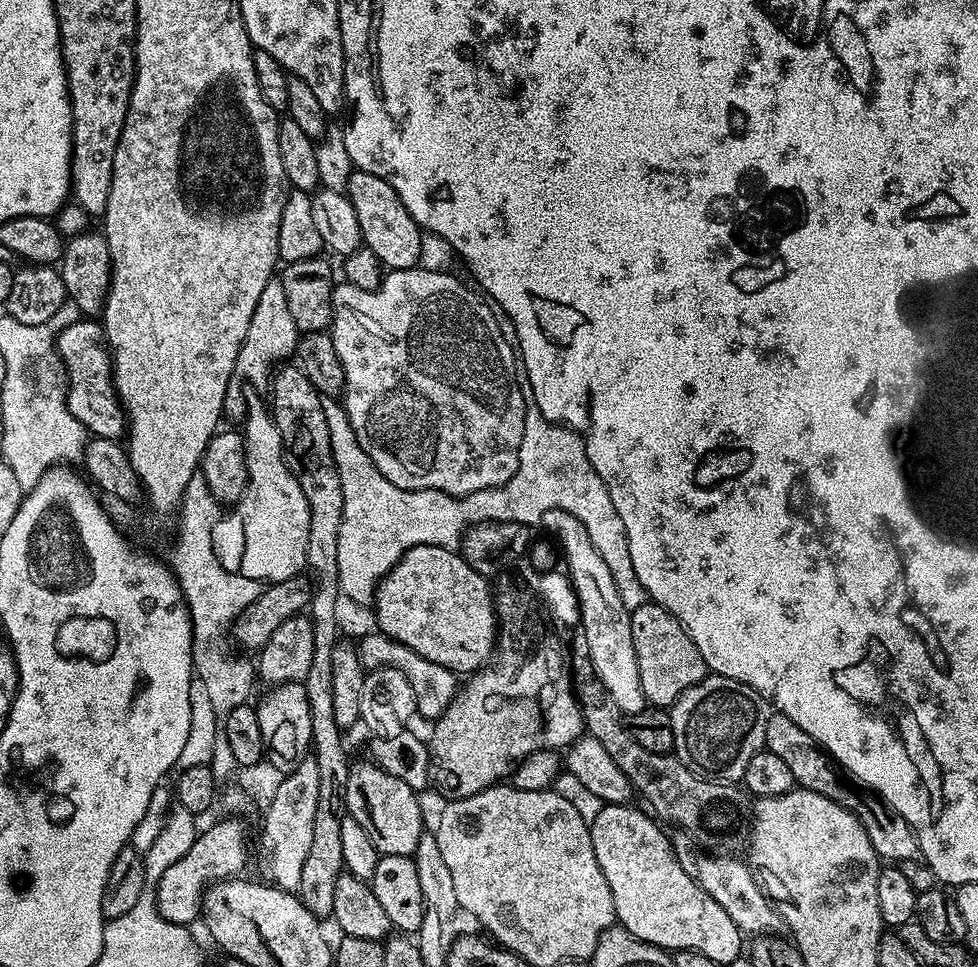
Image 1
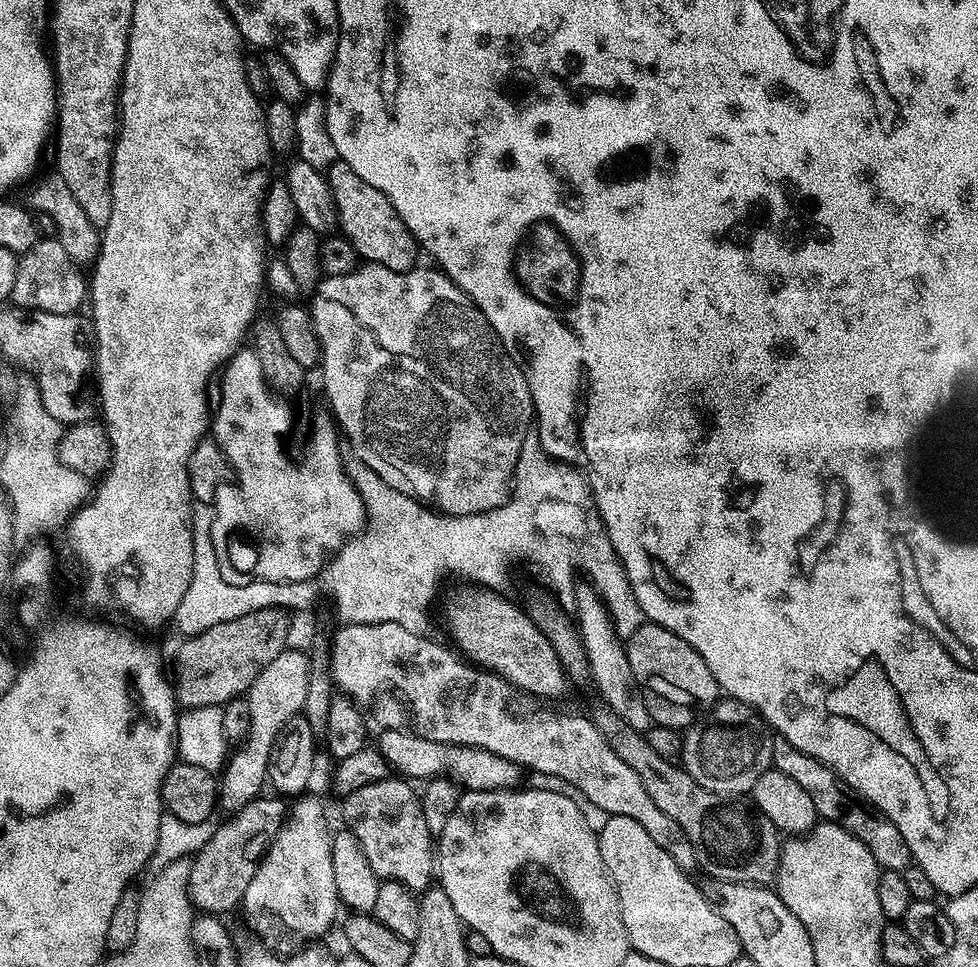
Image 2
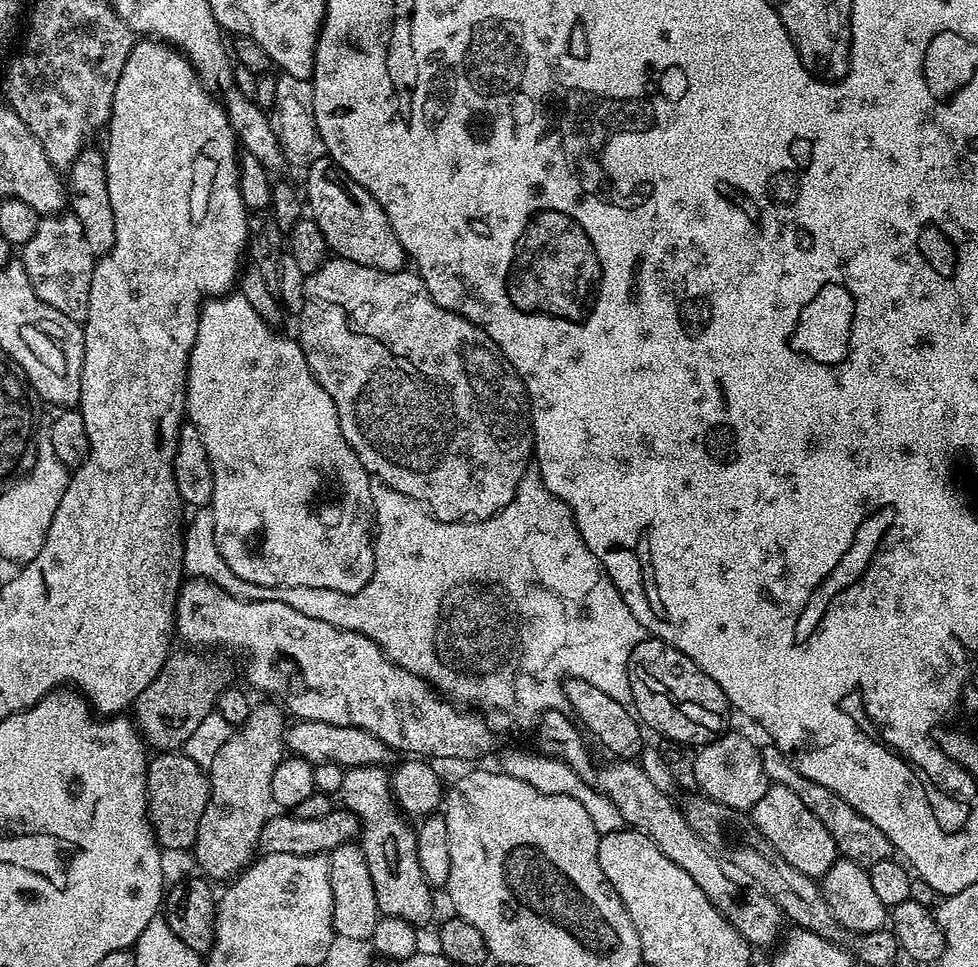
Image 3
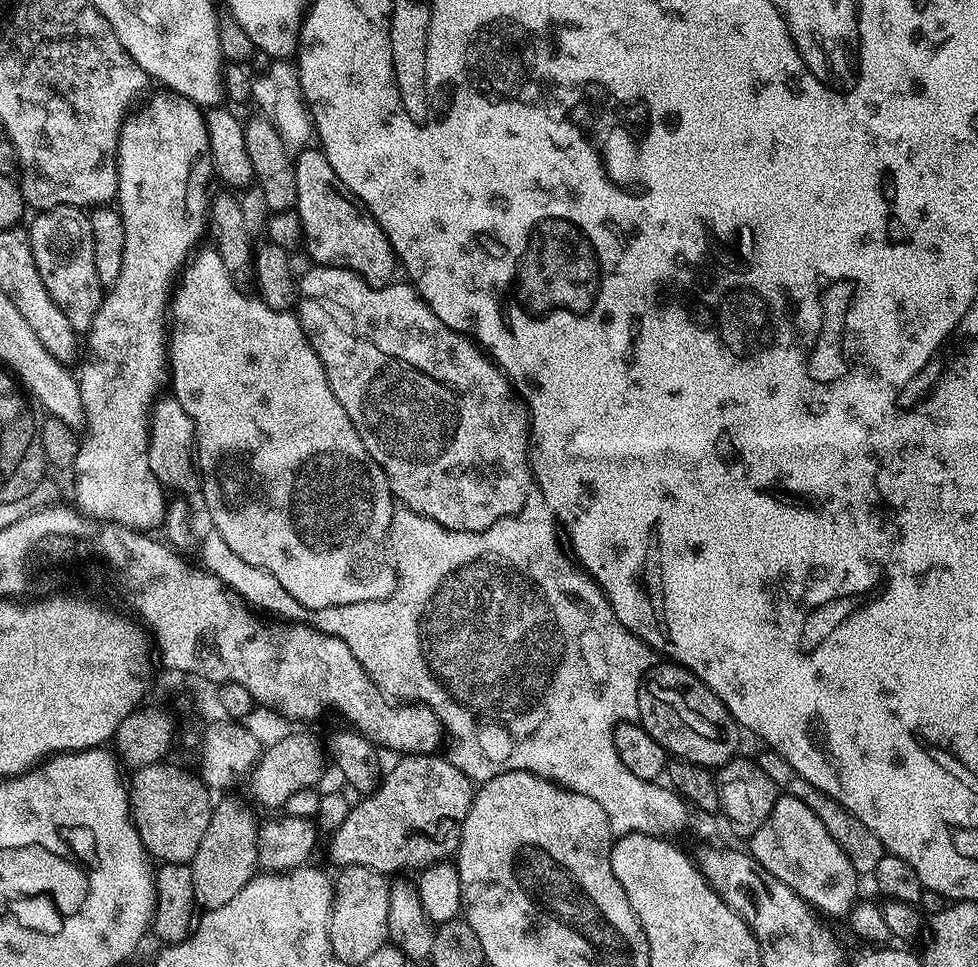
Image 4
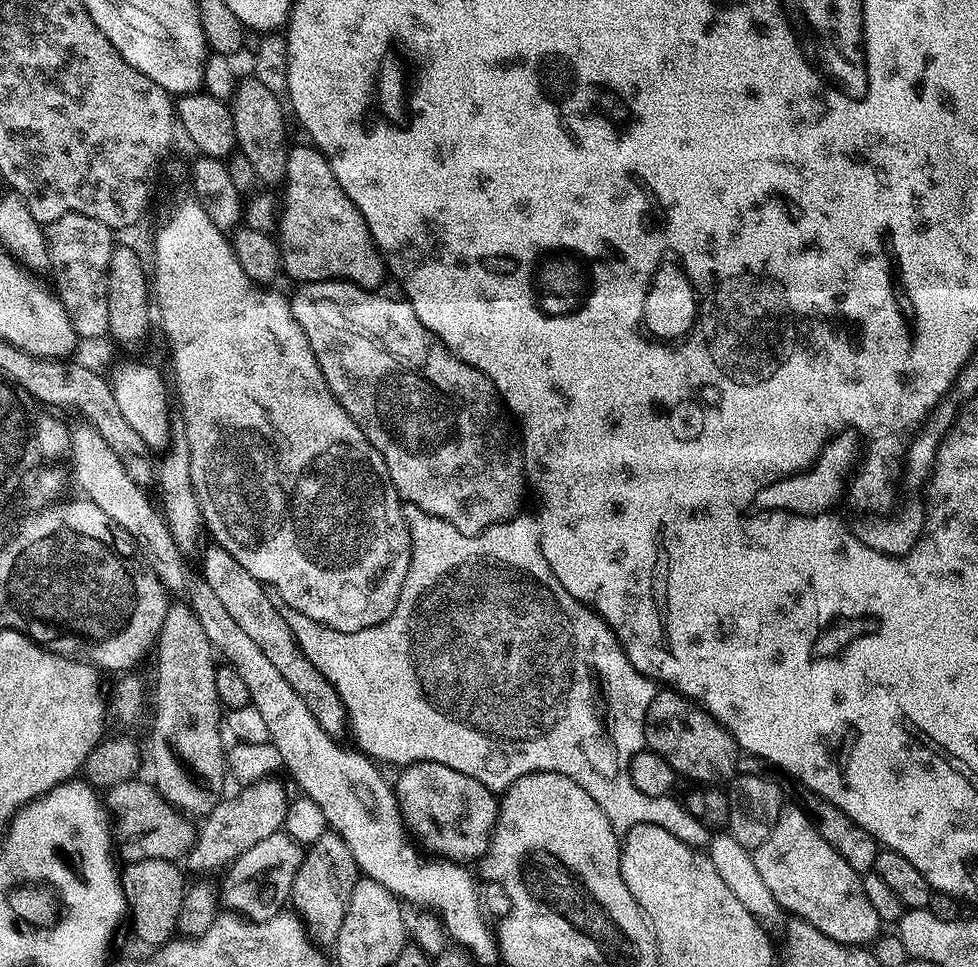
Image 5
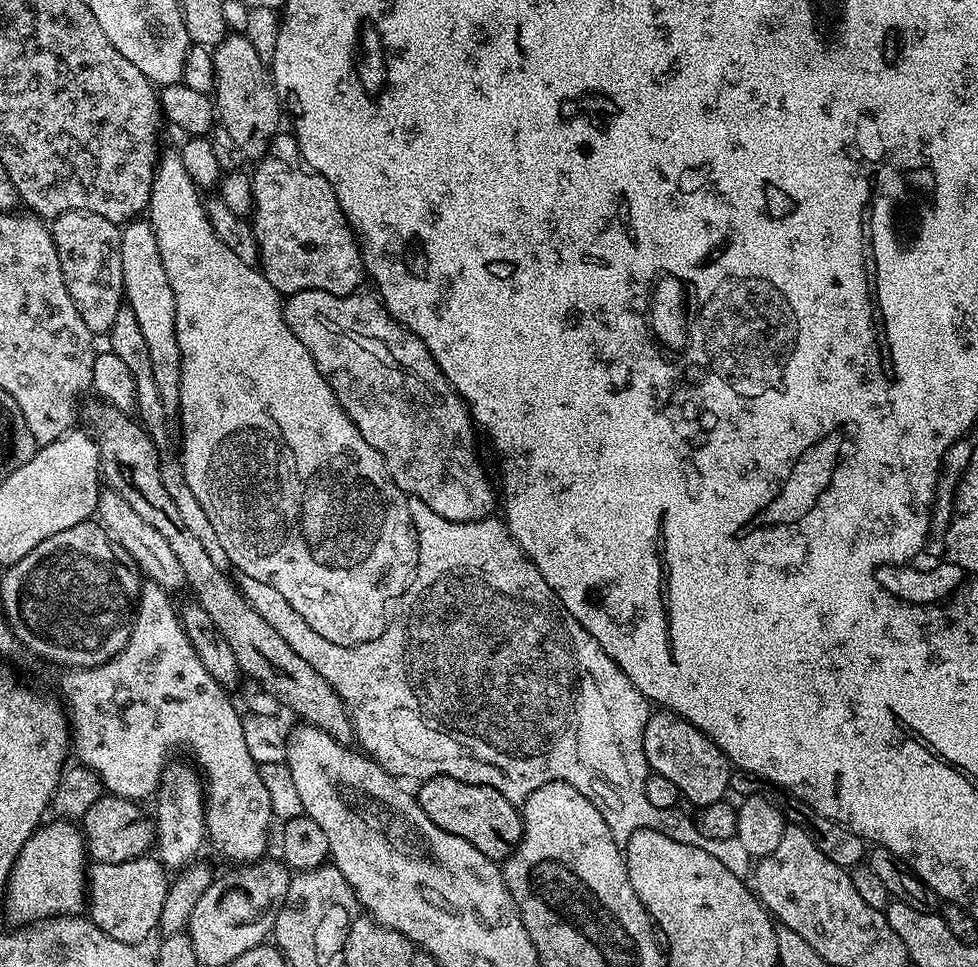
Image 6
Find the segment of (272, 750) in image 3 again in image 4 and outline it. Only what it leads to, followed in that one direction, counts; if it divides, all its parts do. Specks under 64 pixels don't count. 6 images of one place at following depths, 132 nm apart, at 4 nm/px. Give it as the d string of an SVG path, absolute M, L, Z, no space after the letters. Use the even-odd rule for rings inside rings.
M224 800L215 805L206 826L206 834L198 846L198 854L190 861L194 874L194 898L201 909L226 906L246 882L257 875L259 860L258 819L240 800Z

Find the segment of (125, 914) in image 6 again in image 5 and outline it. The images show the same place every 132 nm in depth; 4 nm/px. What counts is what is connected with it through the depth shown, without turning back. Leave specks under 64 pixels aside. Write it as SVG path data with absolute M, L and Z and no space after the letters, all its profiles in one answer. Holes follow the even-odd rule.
M133 860L122 868L124 897L128 900L130 924L144 944L163 946L178 932L178 914L182 914L186 879L180 873L181 865L171 860Z

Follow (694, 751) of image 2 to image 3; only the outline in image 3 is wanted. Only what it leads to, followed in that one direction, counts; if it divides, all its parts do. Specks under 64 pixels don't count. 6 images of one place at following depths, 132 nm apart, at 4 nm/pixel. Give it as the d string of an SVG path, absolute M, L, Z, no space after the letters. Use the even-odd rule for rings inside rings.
M725 731L696 752L696 788L703 795L726 806L750 810L756 805L758 798L766 794L770 781L762 766L761 749L755 748L746 737L732 731Z

